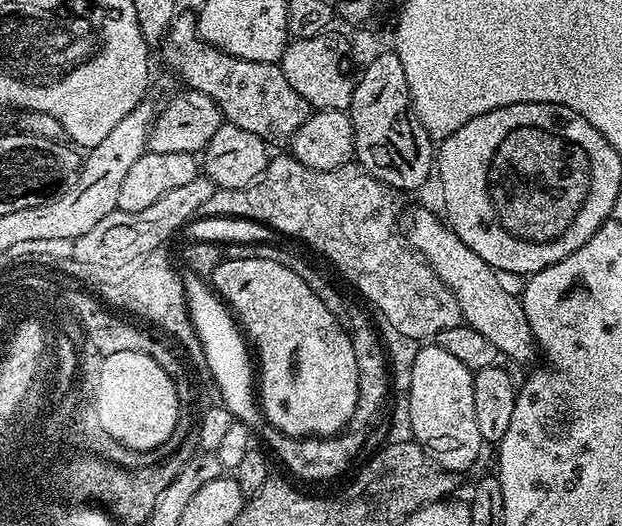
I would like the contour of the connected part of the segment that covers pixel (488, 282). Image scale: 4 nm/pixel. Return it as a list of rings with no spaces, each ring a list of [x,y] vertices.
[[[426,207],[416,208],[404,219],[406,242],[425,259],[440,281],[450,287],[462,310],[465,326],[483,334],[499,353],[505,357],[507,355],[512,362],[532,362],[536,356],[536,344],[521,298],[504,293],[503,287],[496,281],[496,271],[488,265],[488,261],[484,261],[484,257],[476,257],[476,253],[472,253],[472,249],[460,241],[458,234],[439,219]]]

